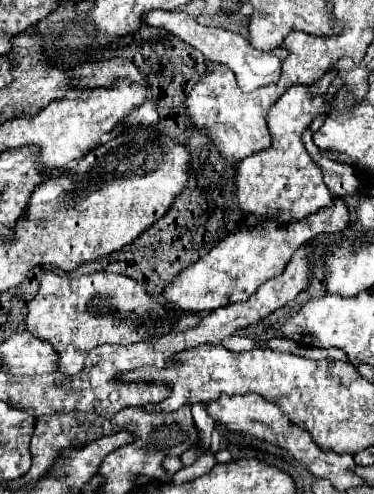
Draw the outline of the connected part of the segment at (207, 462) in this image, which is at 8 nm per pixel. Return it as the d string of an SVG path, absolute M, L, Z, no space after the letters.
M202 453L202 455L196 459L196 477L208 473L214 465L216 465L216 457L214 457L212 453Z

